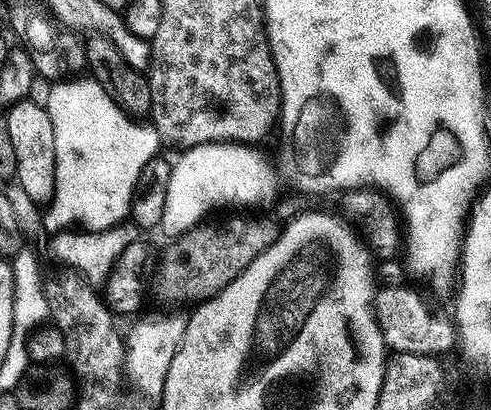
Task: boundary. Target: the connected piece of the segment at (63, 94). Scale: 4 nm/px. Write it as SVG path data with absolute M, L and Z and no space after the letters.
M70 77L65 81L55 82L45 105L48 117L52 117L52 133L56 137L55 194L40 219L41 226L46 226L50 233L62 233L74 228L103 231L119 226L125 220L122 218L131 214L131 204L139 190L138 178L141 177L142 170L145 167L147 170L158 155L160 136L153 126L145 127L142 124L145 122L127 114L99 80L93 77L80 78L82 77Z

